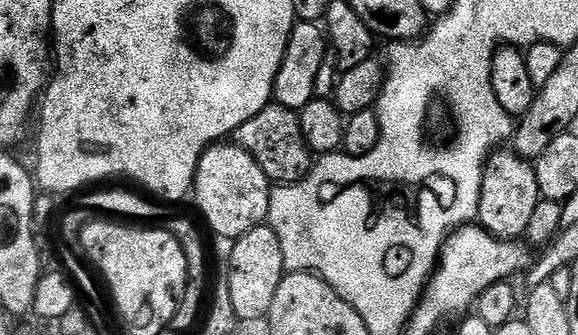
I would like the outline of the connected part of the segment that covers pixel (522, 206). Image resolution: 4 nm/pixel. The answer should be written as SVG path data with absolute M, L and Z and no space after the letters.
M498 150L494 152L485 165L478 224L479 227L486 229L492 236L497 236L499 240L520 240L527 233L530 226L530 218L533 217L534 210L537 209L538 202L542 197L533 161L525 160L515 150L504 151Z

